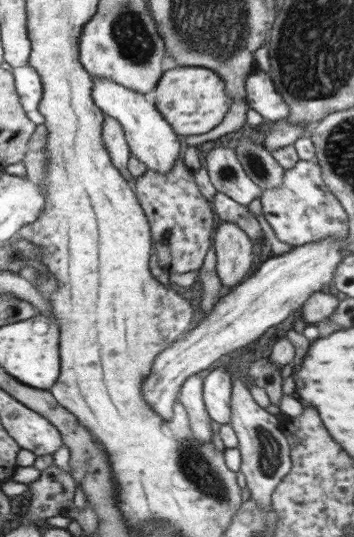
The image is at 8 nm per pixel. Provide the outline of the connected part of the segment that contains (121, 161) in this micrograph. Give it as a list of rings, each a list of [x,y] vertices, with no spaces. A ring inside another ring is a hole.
[[[104,115],[101,138],[111,159],[111,165],[119,171],[121,177],[131,186],[131,191],[135,193],[135,178],[128,173],[127,168],[130,150],[124,139],[122,126],[109,115]]]

